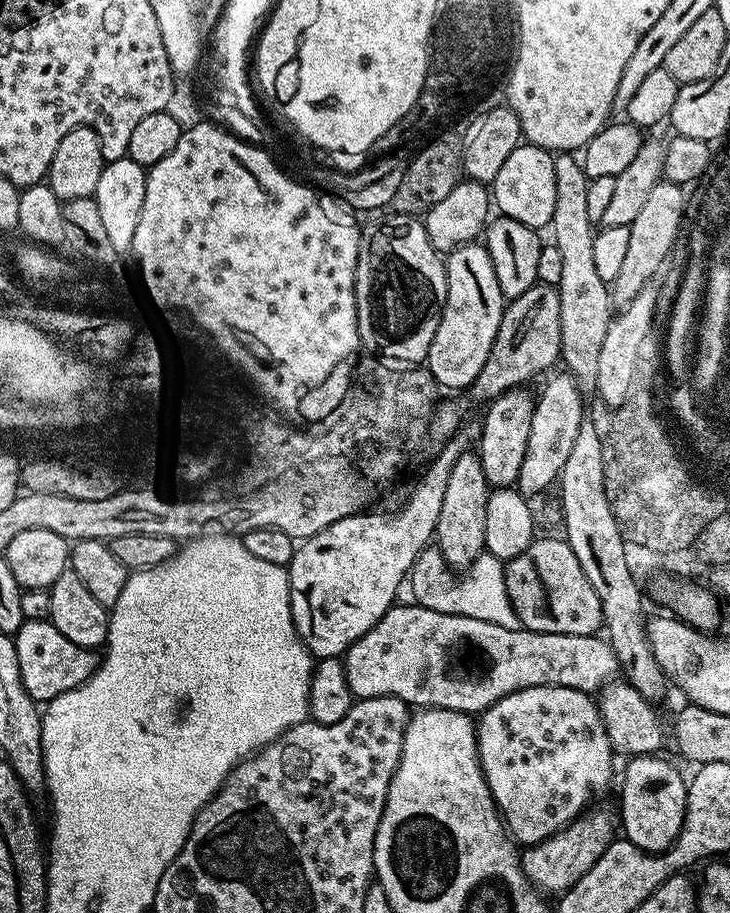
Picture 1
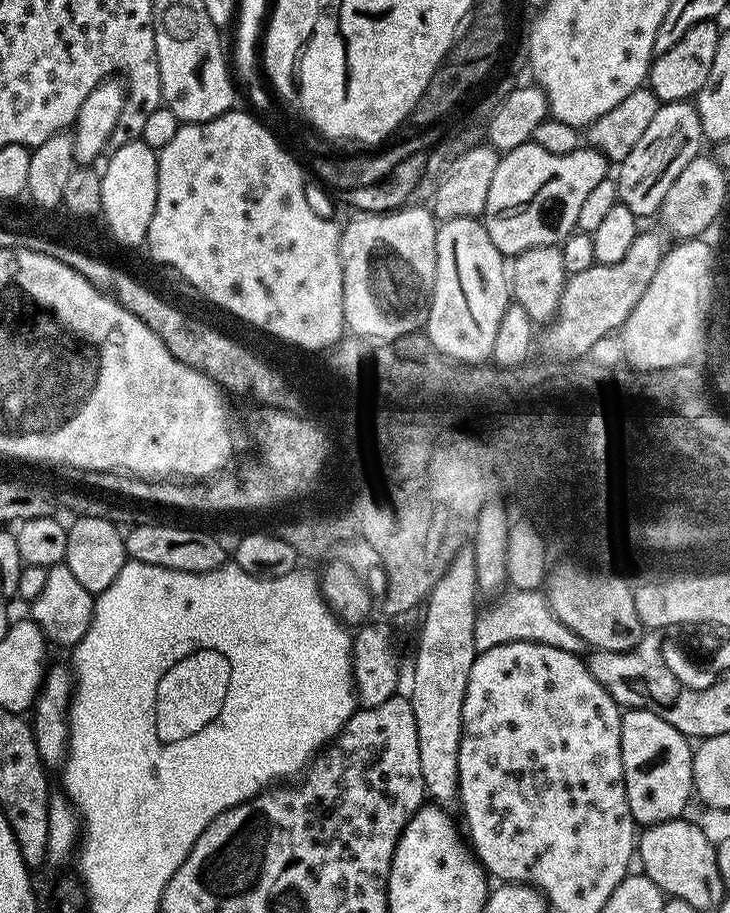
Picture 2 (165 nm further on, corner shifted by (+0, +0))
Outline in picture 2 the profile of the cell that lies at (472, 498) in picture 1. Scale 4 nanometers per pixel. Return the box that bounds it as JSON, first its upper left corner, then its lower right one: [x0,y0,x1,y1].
[412,551,480,810]

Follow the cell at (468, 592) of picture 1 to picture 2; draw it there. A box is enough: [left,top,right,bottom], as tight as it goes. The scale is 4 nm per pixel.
[475,590,585,655]

